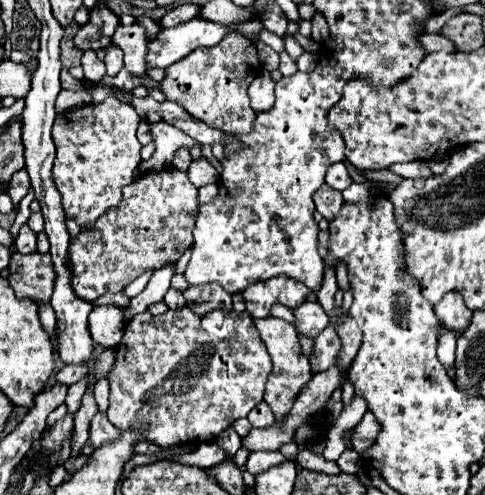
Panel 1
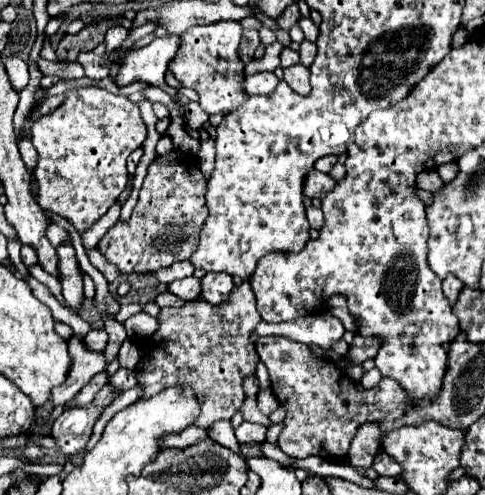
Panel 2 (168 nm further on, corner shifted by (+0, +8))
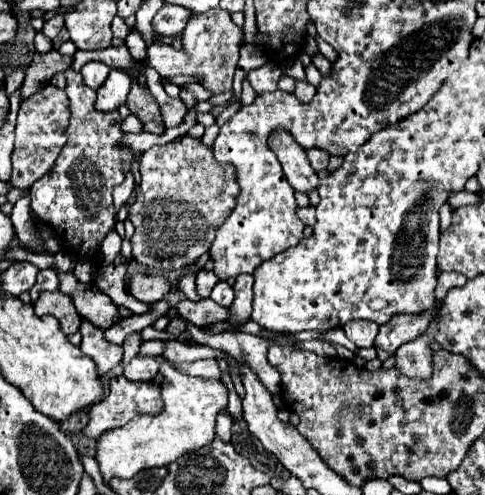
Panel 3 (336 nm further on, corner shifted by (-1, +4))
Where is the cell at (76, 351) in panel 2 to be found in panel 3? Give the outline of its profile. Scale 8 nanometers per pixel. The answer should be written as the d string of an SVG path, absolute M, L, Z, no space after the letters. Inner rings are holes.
M81 320L79 332L83 336L79 348L83 350L85 356L91 356L91 360L95 360L101 376L105 376L113 366L117 366L121 362L123 346L115 346L115 344L105 342L101 328L93 326L89 320Z

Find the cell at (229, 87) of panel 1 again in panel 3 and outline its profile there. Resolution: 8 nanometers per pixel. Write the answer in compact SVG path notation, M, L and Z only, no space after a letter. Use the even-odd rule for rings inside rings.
M213 8L211 12L203 12L199 16L193 14L187 28L183 30L181 44L181 50L165 44L153 44L147 50L149 66L153 66L163 78L177 74L199 78L199 84L211 94L223 94L231 90L233 74L239 60L239 48L243 44L243 30L231 20L227 10Z

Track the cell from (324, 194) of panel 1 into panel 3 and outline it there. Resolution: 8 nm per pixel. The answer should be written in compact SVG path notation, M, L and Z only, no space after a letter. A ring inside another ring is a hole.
M275 130L269 138L271 150L277 154L283 172L289 180L289 184L295 188L295 192L311 194L319 186L319 176L311 168L305 150L293 140L291 134L285 130Z

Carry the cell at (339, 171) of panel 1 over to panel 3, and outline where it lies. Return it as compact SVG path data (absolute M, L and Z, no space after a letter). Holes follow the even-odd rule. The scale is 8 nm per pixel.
M313 148L313 150L307 152L307 158L309 158L309 162L311 162L311 166L313 166L315 172L327 170L327 164L329 164L329 154L327 152Z

